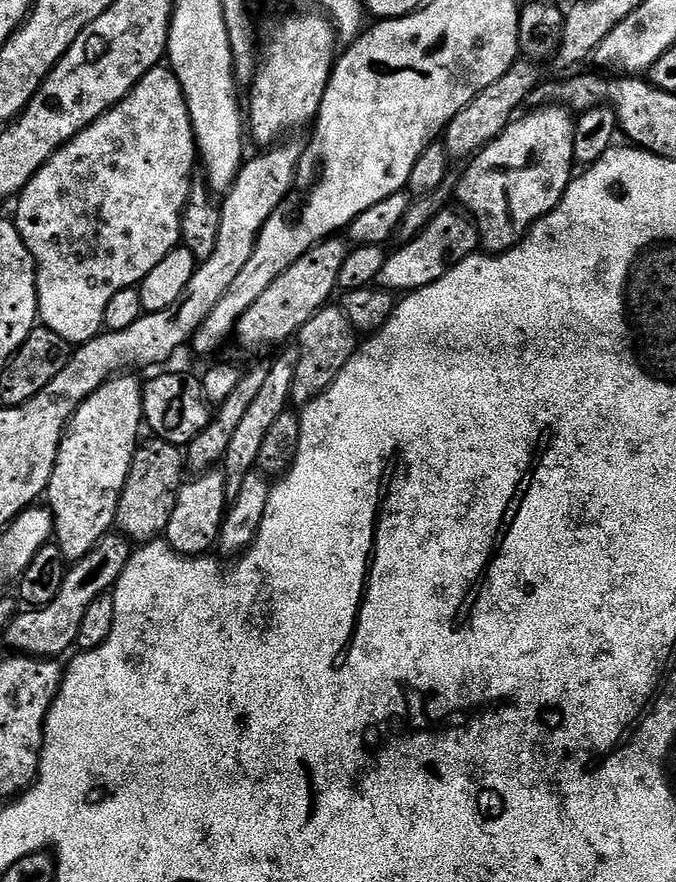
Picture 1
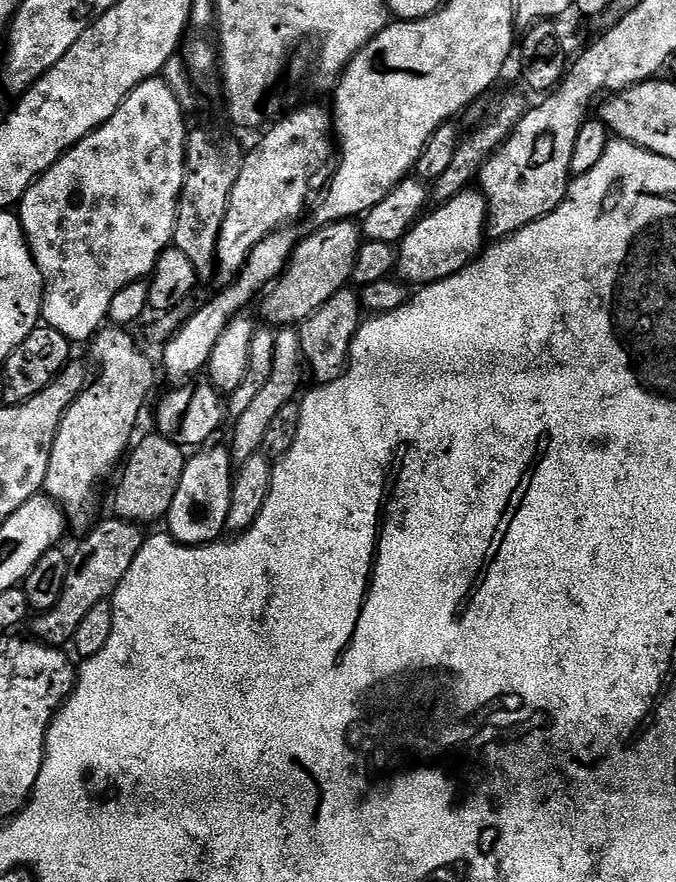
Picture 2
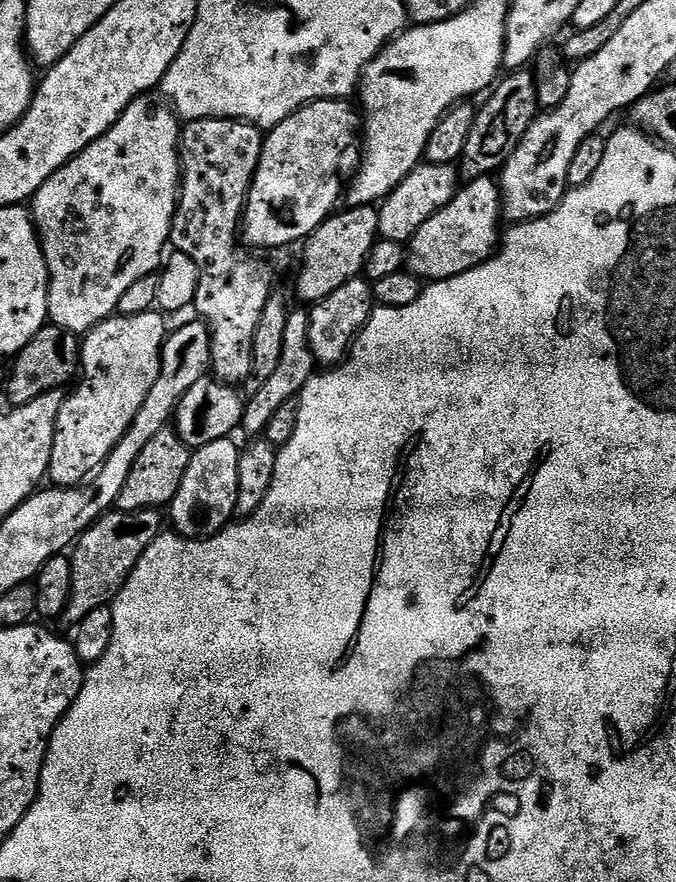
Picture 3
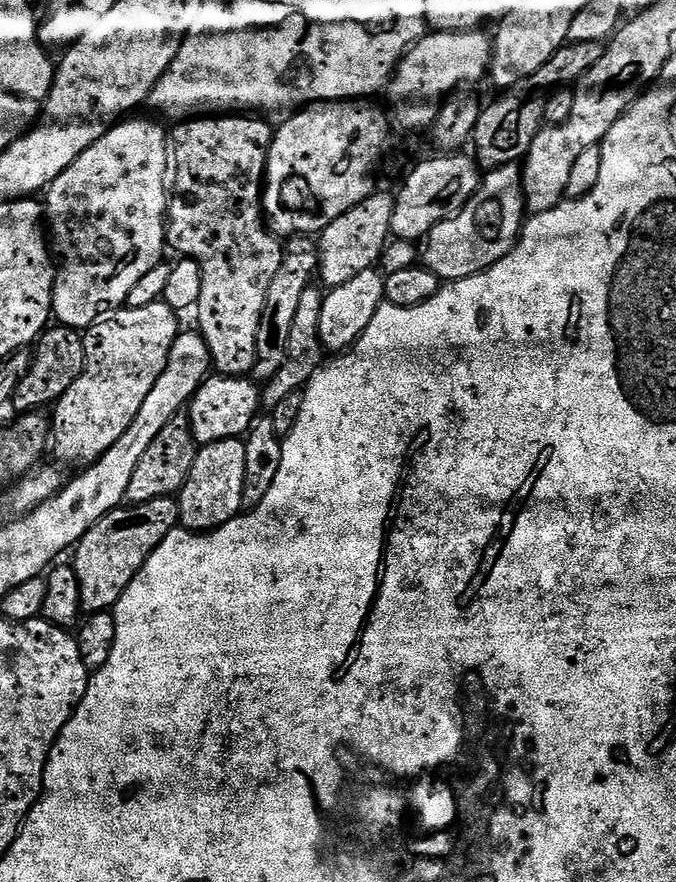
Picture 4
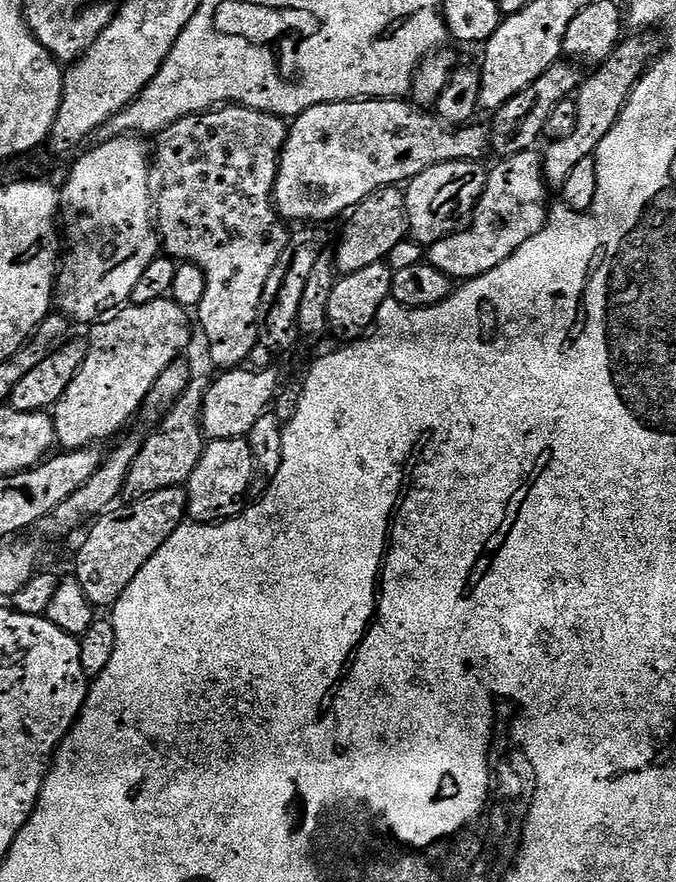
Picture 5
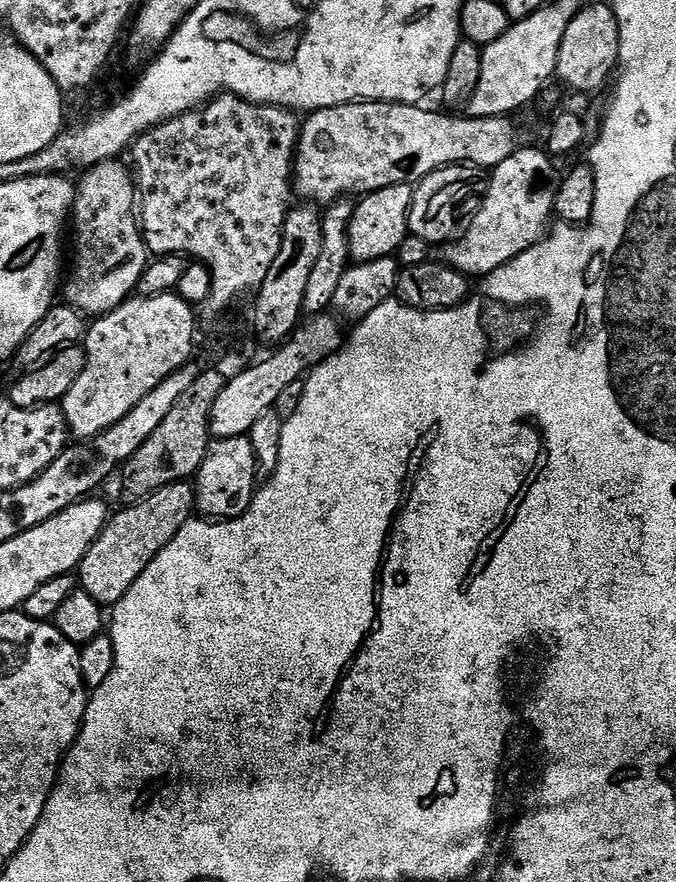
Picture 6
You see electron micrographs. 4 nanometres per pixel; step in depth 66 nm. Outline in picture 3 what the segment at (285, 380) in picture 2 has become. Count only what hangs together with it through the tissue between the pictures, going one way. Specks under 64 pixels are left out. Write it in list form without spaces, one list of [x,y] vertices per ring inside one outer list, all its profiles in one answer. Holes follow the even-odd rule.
[[[305,309],[289,311],[285,329],[285,339],[282,342],[282,353],[278,360],[278,367],[274,374],[259,385],[254,396],[247,399],[245,403],[241,429],[250,434],[249,437],[256,438],[263,435],[269,426],[274,413],[286,401],[295,399],[311,376],[315,375],[316,363],[313,358],[313,351],[310,350],[309,342],[309,316]]]

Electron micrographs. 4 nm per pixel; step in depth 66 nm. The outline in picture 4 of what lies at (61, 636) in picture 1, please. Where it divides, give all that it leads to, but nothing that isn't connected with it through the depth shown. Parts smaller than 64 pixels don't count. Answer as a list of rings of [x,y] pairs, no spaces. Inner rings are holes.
[[[163,496],[162,498],[154,498],[150,502],[128,504],[115,508],[113,512],[107,512],[94,526],[90,526],[90,530],[74,549],[76,560],[71,561],[80,587],[81,609],[88,614],[115,609],[116,603],[120,601],[126,590],[126,586],[130,586],[130,582],[134,582],[138,570],[142,570],[146,558],[150,558],[150,554],[160,545],[162,538],[166,538],[166,534],[170,534],[170,530],[177,527],[179,518],[179,503],[173,497]]]

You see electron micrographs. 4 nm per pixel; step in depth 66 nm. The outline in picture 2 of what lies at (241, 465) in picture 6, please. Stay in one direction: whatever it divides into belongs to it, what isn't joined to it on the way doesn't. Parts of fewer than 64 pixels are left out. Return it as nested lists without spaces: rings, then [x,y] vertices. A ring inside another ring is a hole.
[[[201,447],[187,457],[182,470],[182,482],[178,482],[174,502],[170,502],[170,510],[166,517],[166,525],[168,524],[166,532],[179,544],[195,546],[217,543],[225,535],[228,527],[234,463],[227,447],[212,447]]]

